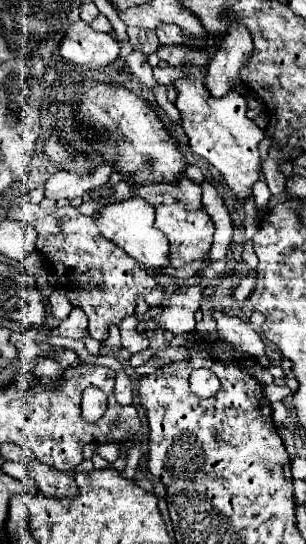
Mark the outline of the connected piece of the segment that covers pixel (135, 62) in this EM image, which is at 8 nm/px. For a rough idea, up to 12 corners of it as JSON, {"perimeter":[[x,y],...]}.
{"perimeter":[[131,52],[125,58],[131,72],[149,90],[159,82],[143,52]]}

